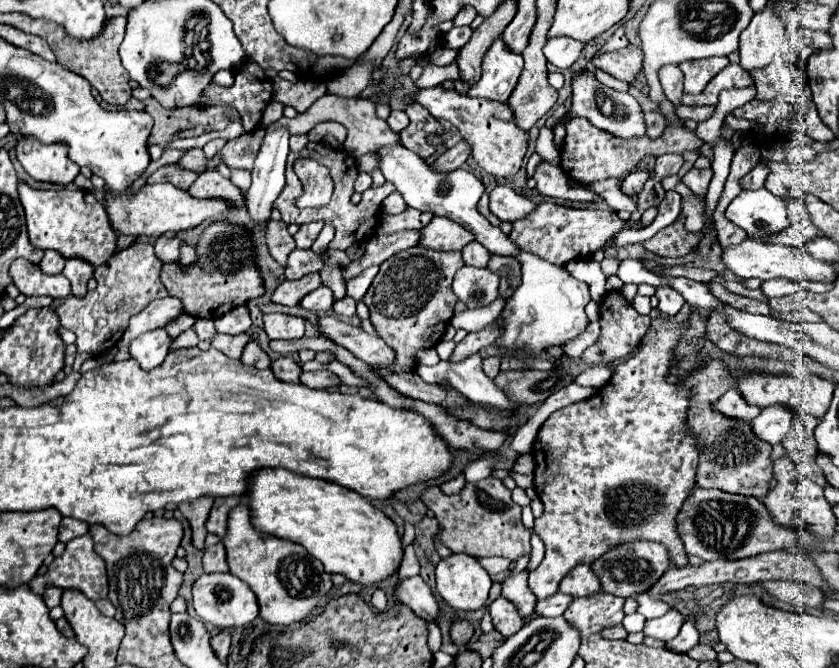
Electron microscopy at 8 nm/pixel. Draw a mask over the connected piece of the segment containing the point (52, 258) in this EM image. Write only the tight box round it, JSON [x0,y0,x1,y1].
[40,250,64,274]

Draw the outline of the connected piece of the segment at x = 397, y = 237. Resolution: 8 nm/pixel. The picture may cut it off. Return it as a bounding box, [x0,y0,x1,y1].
[342,230,418,282]

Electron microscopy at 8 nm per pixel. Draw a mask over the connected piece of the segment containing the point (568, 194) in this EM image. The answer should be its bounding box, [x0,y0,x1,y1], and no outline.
[534,162,604,202]

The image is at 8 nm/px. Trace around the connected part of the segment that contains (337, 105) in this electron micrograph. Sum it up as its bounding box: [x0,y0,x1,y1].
[266,94,398,158]

